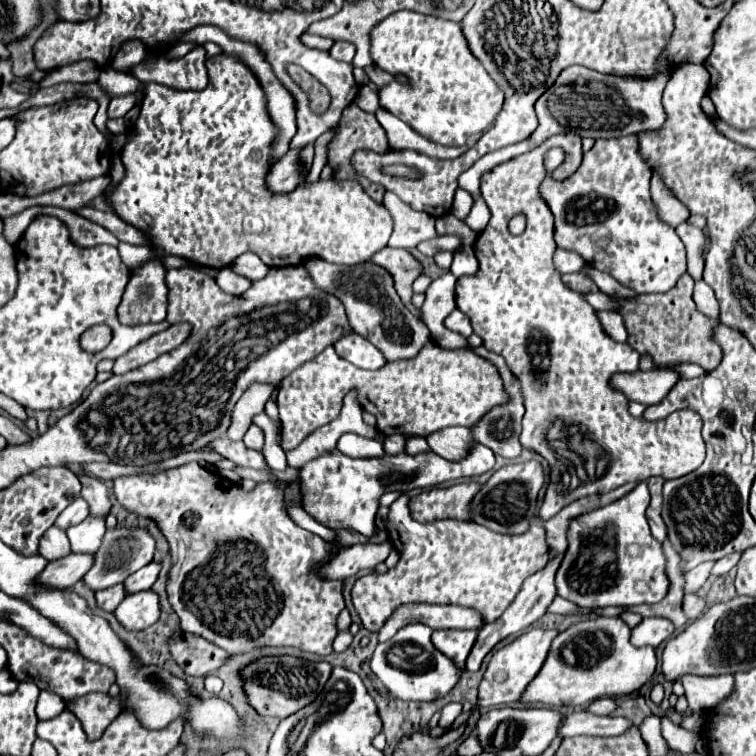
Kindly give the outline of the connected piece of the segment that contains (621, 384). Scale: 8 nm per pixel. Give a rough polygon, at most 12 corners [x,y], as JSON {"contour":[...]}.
{"contour":[[672,370],[614,374],[610,386],[644,406],[678,382]]}

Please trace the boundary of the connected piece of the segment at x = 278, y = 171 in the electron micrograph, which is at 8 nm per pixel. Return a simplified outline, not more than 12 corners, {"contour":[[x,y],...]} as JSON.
{"contour":[[288,150],[270,170],[272,194],[288,194],[300,182],[298,150]]}

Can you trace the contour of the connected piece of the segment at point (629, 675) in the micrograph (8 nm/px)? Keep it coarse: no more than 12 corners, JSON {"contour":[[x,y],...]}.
{"contour":[[620,618],[560,632],[520,704],[586,706],[656,670]]}

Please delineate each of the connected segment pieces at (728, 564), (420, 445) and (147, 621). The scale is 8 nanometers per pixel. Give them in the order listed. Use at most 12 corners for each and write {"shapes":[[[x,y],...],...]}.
{"shapes":[[[738,552],[716,560],[712,566],[714,576],[730,572],[736,566]],[[408,438],[406,454],[428,452],[424,438]],[[152,590],[128,594],[114,614],[126,630],[160,618]]]}

